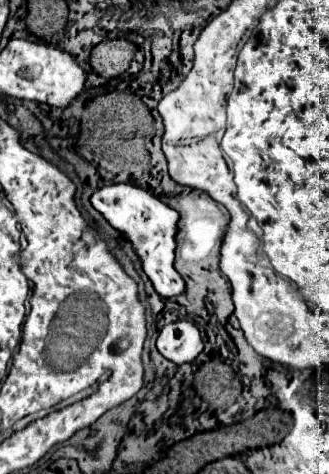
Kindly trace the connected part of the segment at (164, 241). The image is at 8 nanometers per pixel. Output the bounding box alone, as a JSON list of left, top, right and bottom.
[91,184,185,296]

